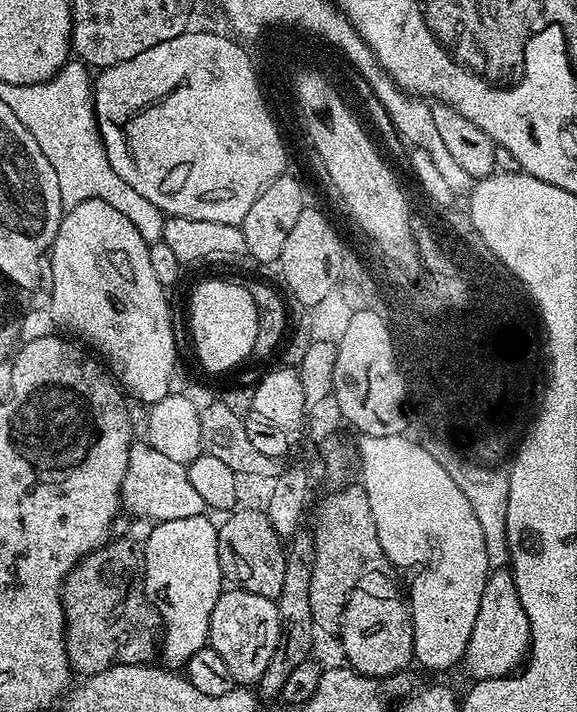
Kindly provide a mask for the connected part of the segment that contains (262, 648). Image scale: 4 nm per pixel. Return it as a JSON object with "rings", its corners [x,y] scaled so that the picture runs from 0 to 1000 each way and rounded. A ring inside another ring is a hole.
{"rings":[[[402,823],[397,827],[397,831],[395,827],[383,830],[378,846],[371,846],[360,881],[360,904],[378,913],[399,947],[406,947],[411,962],[437,963],[454,952],[454,947],[461,947],[468,924],[475,924],[485,912],[485,858],[478,854],[478,843],[433,834],[425,826]]]}

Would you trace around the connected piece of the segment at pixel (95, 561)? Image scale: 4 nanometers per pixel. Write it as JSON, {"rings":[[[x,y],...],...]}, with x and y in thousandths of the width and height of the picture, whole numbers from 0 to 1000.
{"rings":[[[189,757],[170,772],[146,781],[111,813],[111,900],[127,945],[151,952],[192,933],[253,933],[272,926],[281,904],[274,857],[256,844],[250,827],[250,771],[229,758]]]}

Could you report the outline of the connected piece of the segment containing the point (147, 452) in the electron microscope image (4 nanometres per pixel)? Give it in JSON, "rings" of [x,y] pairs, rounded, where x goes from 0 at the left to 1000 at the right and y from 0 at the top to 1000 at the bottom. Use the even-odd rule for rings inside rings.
{"rings":[[[232,621],[222,629],[222,653],[218,671],[211,671],[208,705],[217,721],[244,725],[255,733],[336,728],[352,725],[357,719],[357,709],[329,678],[324,656],[288,643],[258,621]]]}

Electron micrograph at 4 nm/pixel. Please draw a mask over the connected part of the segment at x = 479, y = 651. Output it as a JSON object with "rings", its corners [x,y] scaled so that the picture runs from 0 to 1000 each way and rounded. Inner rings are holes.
{"rings":[[[854,802],[842,817],[842,829],[835,829],[835,851],[828,851],[828,868],[821,868],[821,885],[808,907],[801,938],[818,948],[820,956],[865,955],[893,945],[910,931],[920,903],[919,874],[912,857],[905,857],[886,802]]]}

